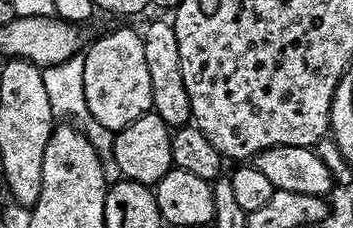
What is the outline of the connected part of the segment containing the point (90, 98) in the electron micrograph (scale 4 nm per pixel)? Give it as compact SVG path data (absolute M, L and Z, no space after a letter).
M121 27L118 31L109 31L102 39L97 39L84 52L83 97L87 97L87 109L99 125L111 129L114 133L122 131L131 121L150 114L153 110L151 101L151 73L147 73L147 56L143 53L142 32Z

